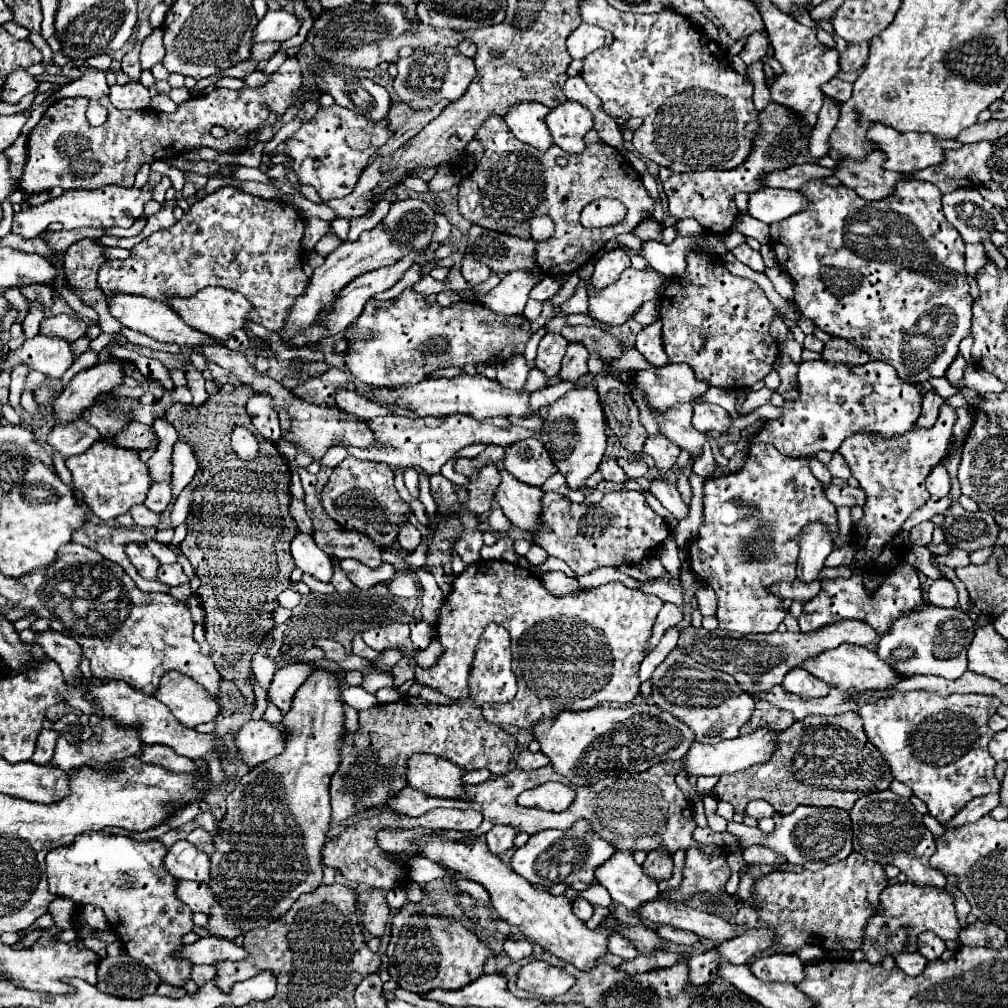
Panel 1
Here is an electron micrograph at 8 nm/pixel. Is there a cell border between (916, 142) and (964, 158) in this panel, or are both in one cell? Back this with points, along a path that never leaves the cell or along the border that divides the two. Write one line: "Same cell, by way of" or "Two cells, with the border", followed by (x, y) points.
Two cells, with the border (913, 174), (915, 174), (917, 171), (922, 171), (923, 169), (942, 163), (946, 159), (946, 152), (948, 150), (962, 149), (964, 147), (964, 144)

